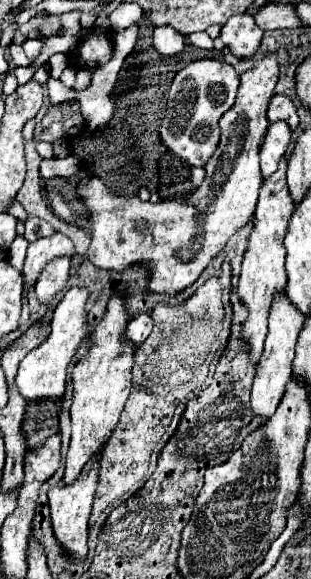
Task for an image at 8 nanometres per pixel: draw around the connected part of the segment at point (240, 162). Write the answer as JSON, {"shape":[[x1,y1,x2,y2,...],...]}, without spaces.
{"shape":[[268,54,260,60,256,60,256,68,244,72,240,76,240,88,236,104,222,116,220,128,222,128,222,142,218,144,218,150,214,152,214,158,206,164,206,178,202,186,188,198,178,202,142,202,138,196,126,198,112,194,102,180,98,178,86,178,78,184,78,194,84,198,88,210,90,210,90,234,92,244,88,248,88,260,106,270,124,272,132,264,142,264,150,272,150,280,146,286,146,294,168,294,178,296,184,288,192,286,198,276,204,272,204,268,210,264,210,260,226,246,230,236,246,226,250,218,254,216,254,208,258,202,258,190,262,186,262,174,260,174,260,146,264,142,264,136,268,132,268,118,266,110,270,104,270,98,274,96,274,88,278,82,278,62,276,54]]}

